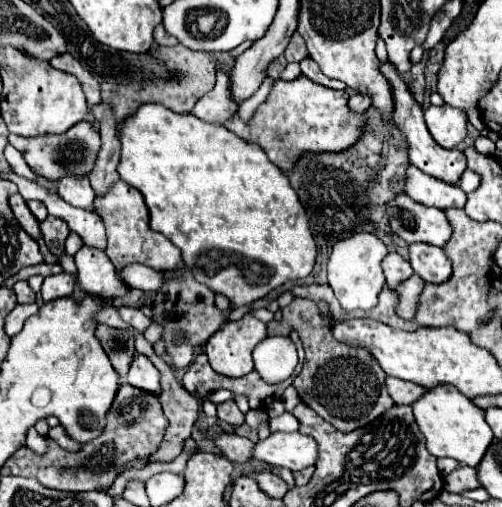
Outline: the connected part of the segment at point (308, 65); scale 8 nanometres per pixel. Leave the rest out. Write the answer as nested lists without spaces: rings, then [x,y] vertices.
[[[310,57],[302,59],[302,61],[300,61],[300,67],[302,67],[302,73],[304,73],[304,75],[308,75],[310,79],[314,79],[316,83],[320,83],[320,85],[324,85],[324,87],[330,87],[330,89],[346,89],[346,85],[344,85],[342,81],[334,81],[334,79],[322,75],[318,63],[314,63],[314,59],[310,59]]]

